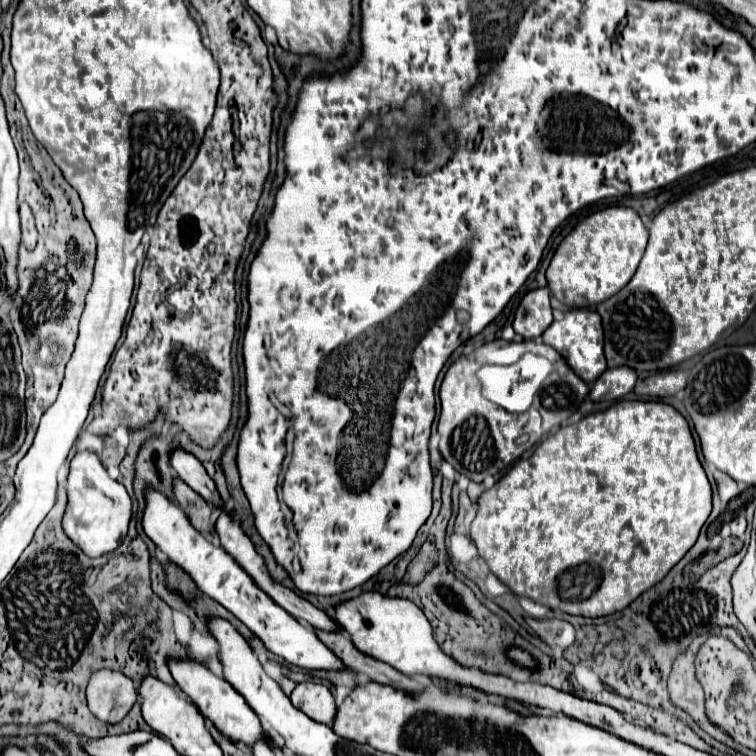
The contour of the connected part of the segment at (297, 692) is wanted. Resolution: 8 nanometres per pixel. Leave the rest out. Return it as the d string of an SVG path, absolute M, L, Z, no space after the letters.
M299 683L291 693L291 703L313 721L331 725L335 717L335 701L325 685Z

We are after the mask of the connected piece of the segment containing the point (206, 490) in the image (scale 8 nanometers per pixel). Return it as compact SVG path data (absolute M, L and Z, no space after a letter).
M173 447L169 451L169 463L175 469L175 473L179 475L179 479L183 479L187 485L191 485L191 489L197 491L205 501L223 505L215 491L213 479L207 475L205 467L199 463L199 459L193 453L189 453L181 447Z

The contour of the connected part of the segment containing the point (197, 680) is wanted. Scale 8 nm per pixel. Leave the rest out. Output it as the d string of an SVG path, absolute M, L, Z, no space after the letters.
M169 661L169 669L171 669L173 679L179 683L179 687L195 701L195 705L199 707L199 711L203 713L203 717L211 719L215 723L215 727L221 729L221 733L227 739L245 743L247 747L253 747L257 741L267 743L267 739L269 739L267 731L261 727L261 723L259 723L257 715L253 713L253 709L233 689L231 683L227 683L225 679L219 679L207 667L195 663L195 661Z

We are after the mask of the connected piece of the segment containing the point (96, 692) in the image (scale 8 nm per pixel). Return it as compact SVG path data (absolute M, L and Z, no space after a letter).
M97 671L89 681L87 701L99 721L121 723L137 701L137 687L117 671Z

